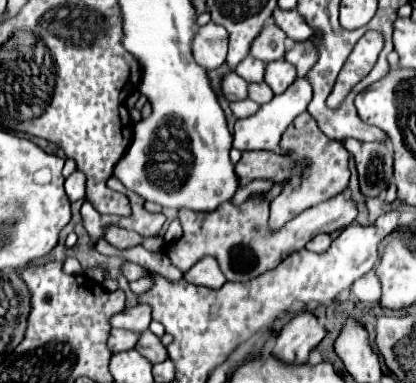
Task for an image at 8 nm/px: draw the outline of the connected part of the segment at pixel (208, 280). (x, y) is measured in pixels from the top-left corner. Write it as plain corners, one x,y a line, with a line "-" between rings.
200,259
190,271
184,273
184,279
192,285
202,285
210,289
220,289
226,283
226,277
222,275
216,259

